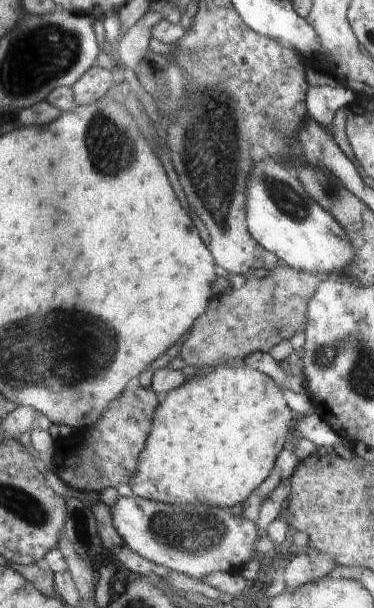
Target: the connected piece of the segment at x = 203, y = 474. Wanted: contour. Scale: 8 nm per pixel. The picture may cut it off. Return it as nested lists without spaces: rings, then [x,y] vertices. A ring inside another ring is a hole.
[[[227,364],[200,376],[188,377],[156,408],[139,470],[129,483],[135,496],[162,503],[208,502],[230,509],[250,499],[270,476],[294,418],[276,382],[248,366]]]

